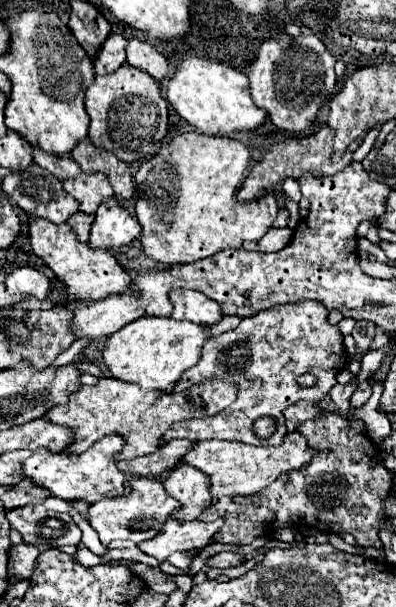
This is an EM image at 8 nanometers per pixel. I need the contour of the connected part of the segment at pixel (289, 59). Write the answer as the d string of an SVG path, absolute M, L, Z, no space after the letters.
M305 32L297 38L279 34L261 44L255 62L249 66L251 98L257 106L267 110L269 120L277 128L289 132L303 132L309 124L315 122L325 100L333 96L333 66L335 58L313 32Z

